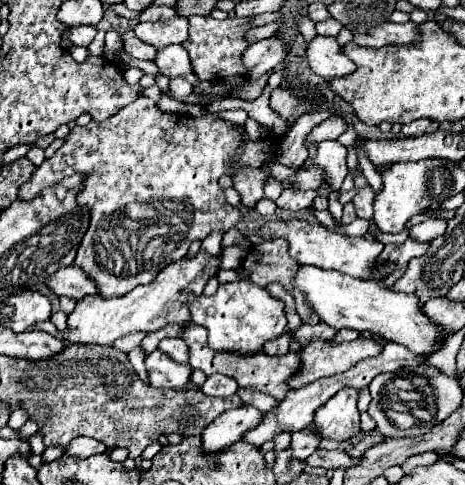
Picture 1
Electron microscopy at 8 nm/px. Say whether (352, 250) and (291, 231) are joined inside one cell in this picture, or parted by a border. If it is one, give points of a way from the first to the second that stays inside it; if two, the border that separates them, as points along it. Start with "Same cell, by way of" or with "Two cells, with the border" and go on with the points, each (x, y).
Same cell, by way of (310, 247)

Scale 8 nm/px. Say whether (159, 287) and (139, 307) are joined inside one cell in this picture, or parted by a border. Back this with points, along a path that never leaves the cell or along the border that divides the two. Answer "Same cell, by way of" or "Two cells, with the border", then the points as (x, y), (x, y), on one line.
Same cell, by way of (152, 301)

